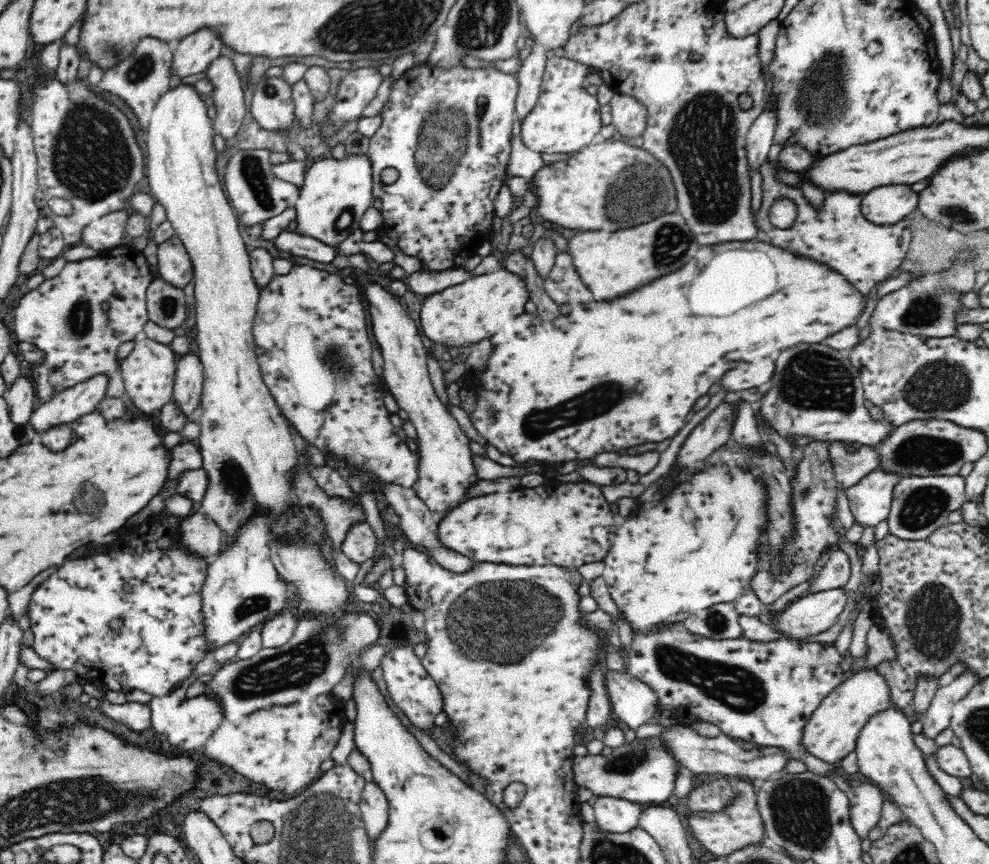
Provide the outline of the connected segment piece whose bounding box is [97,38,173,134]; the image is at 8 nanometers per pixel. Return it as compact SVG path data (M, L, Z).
M146 38L135 48L130 57L119 61L116 68L105 72L101 82L97 85L99 92L107 92L118 96L126 104L132 114L136 116L139 128L146 134L152 111L158 99L168 90L170 62L172 60L173 45L158 39Z

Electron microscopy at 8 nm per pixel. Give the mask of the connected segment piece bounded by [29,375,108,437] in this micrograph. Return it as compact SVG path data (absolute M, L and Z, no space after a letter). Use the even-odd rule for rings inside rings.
M98 375L54 394L50 402L40 405L31 414L30 427L39 437L52 427L71 425L81 416L99 409L106 396L106 386L108 377Z

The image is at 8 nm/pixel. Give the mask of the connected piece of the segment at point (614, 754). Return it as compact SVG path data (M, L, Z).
M658 737L623 744L612 749L608 756L575 756L572 767L575 784L586 787L597 797L614 797L643 805L673 800L674 777L676 771L681 769Z

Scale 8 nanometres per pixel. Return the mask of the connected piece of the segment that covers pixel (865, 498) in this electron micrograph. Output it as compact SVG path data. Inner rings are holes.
M872 471L847 490L848 506L856 525L874 527L886 521L892 488L900 478L894 473Z

